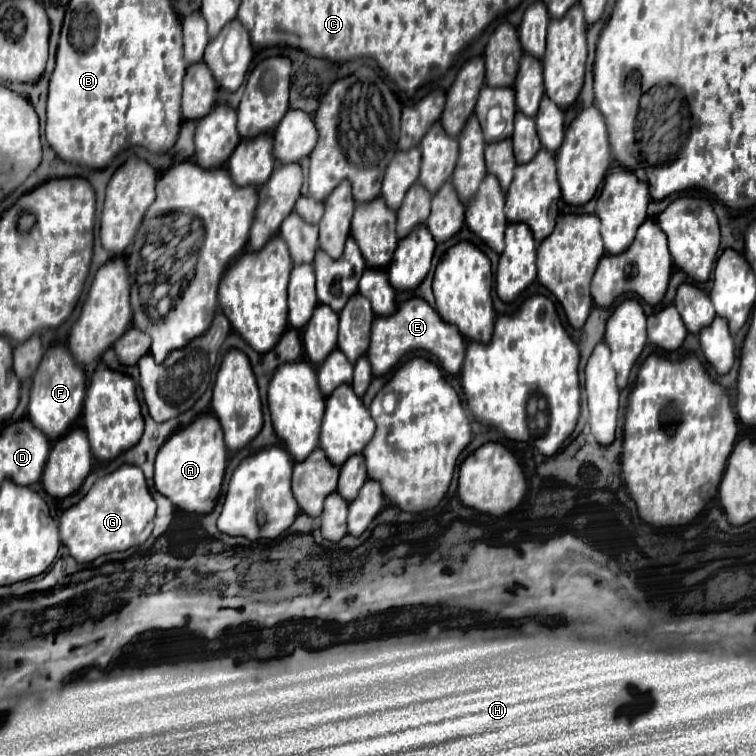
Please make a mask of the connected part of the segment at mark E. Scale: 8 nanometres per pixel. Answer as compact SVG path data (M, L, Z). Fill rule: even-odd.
M412 297L412 299L404 301L394 315L376 317L376 321L372 323L372 339L370 339L366 357L372 365L374 377L386 375L400 361L400 357L404 353L414 351L414 349L424 349L424 351L432 353L434 357L438 357L438 361L442 363L442 369L448 375L458 375L462 369L464 353L466 353L466 341L460 335L460 331L454 325L444 323L440 319L440 315L424 299Z

